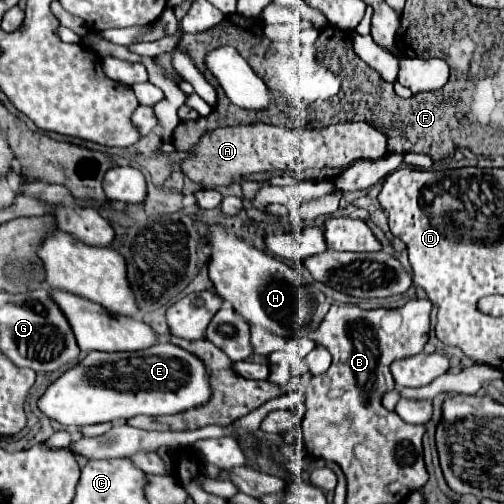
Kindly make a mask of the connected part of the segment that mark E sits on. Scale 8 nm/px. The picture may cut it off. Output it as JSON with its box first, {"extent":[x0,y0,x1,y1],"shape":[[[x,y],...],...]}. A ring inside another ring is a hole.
{"extent":[39,342,213,426],"shape":[[[159,342],[139,352],[89,352],[85,360],[81,360],[75,368],[67,370],[47,388],[47,392],[39,400],[39,408],[51,420],[61,422],[63,426],[87,426],[99,422],[115,422],[121,418],[129,420],[137,414],[179,414],[203,406],[211,400],[213,388],[209,378],[209,368],[199,356],[171,342]]]}

